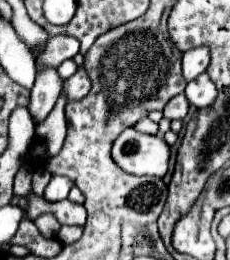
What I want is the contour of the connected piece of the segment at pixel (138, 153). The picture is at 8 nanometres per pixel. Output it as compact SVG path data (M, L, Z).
M127 128L113 144L113 160L129 174L149 174L163 178L169 170L171 148L161 136L151 136Z

